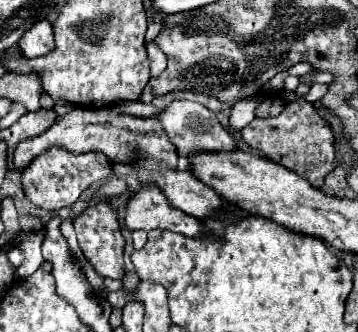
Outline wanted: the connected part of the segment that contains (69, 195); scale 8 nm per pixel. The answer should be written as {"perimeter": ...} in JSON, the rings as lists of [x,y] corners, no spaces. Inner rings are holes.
{"perimeter":[[[50,148],[44,154],[40,154],[28,168],[22,170],[22,186],[26,196],[30,198],[32,204],[46,208],[46,210],[60,210],[64,206],[74,204],[80,194],[96,184],[106,180],[106,176],[110,174],[110,160],[104,154],[68,154],[68,150],[60,150],[60,148]],[[106,166],[106,170],[102,170]]]}

